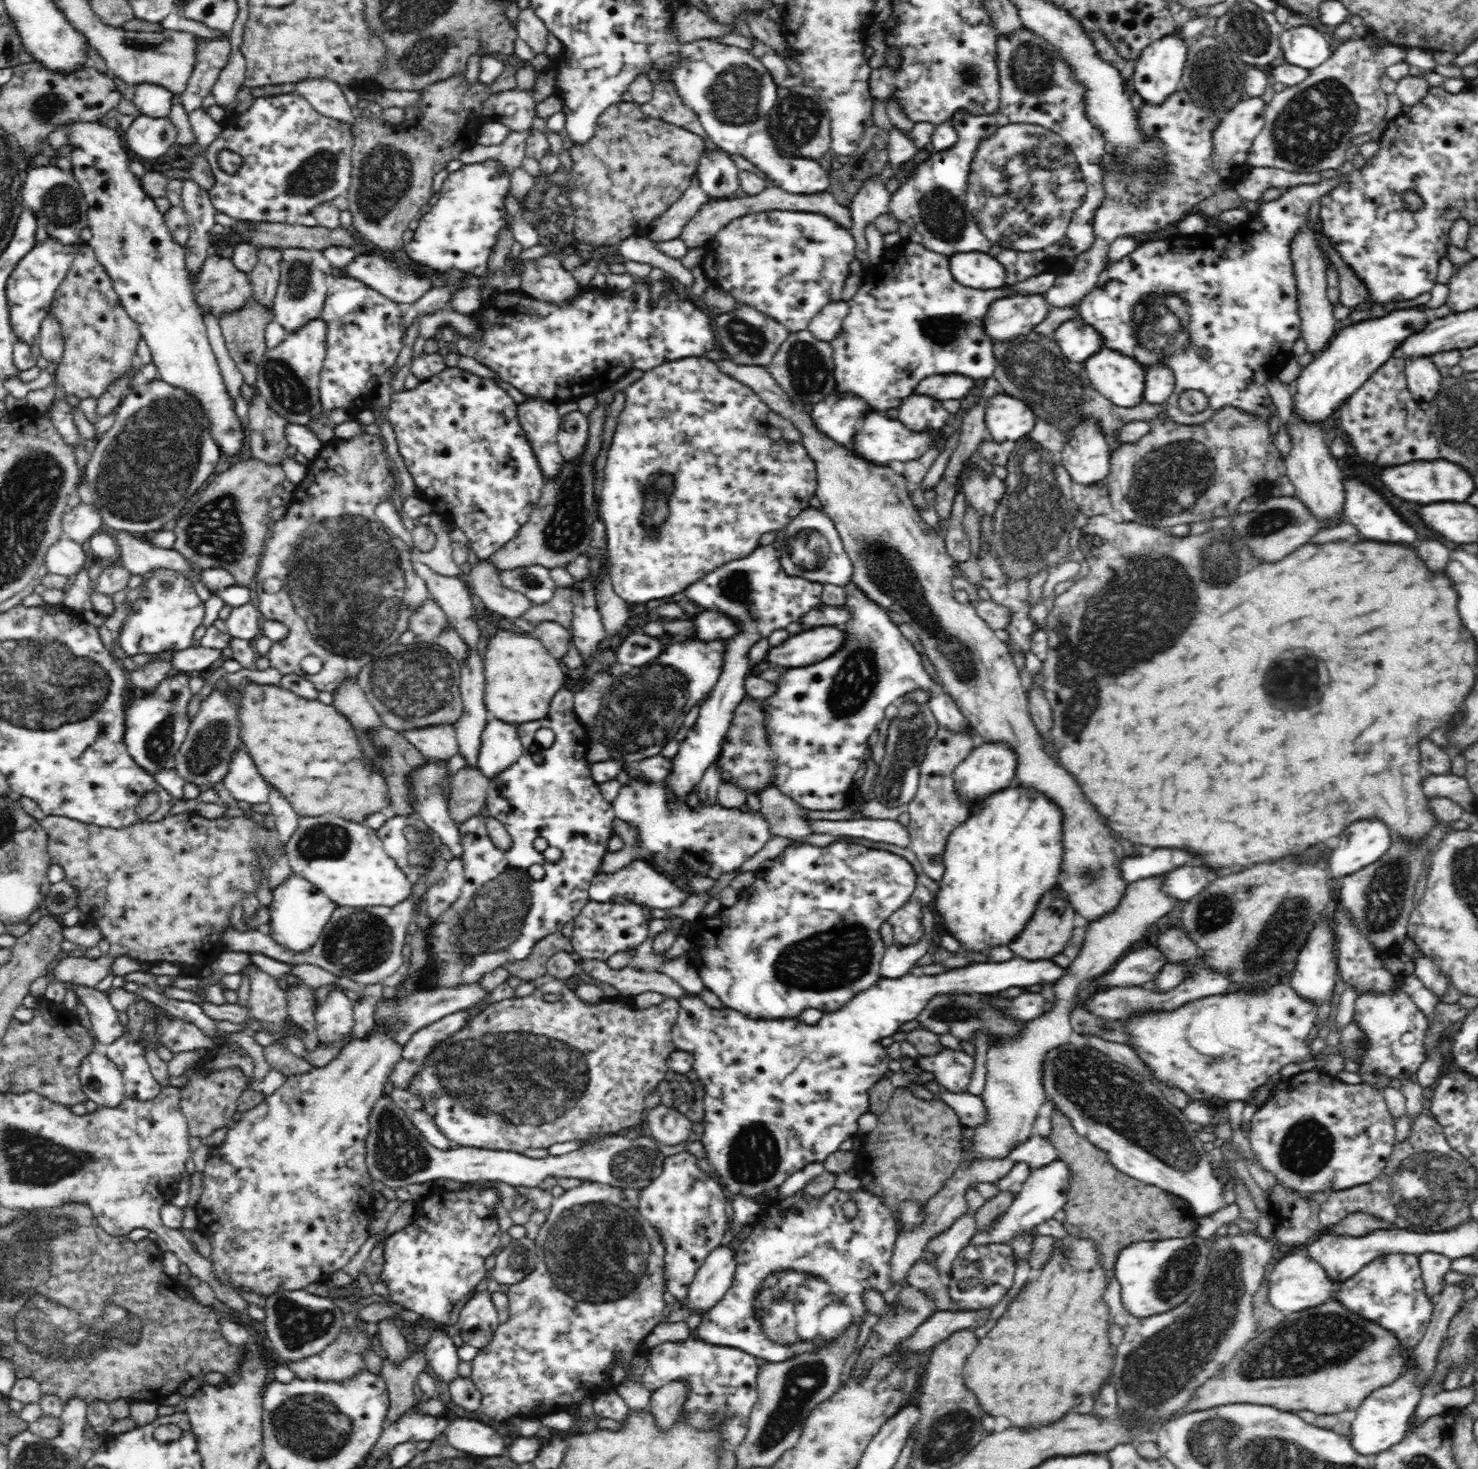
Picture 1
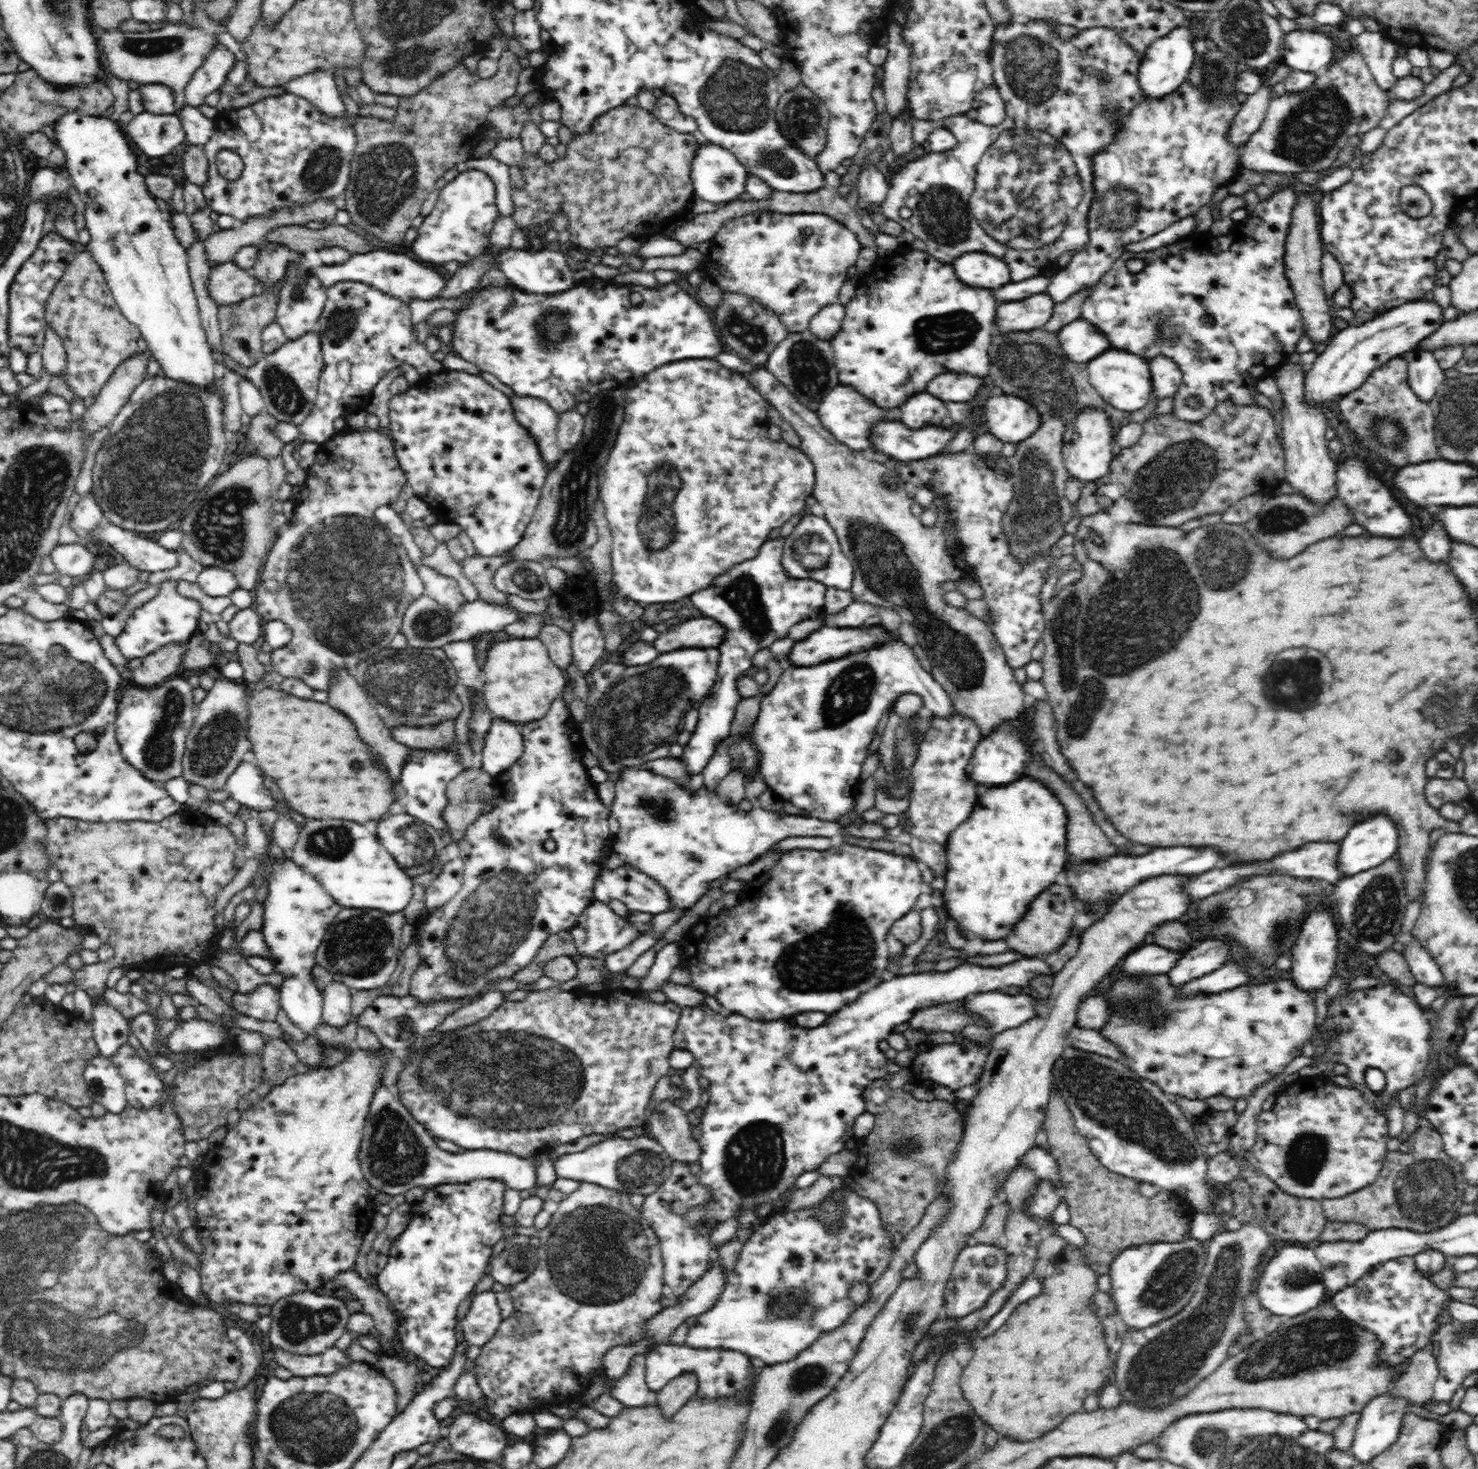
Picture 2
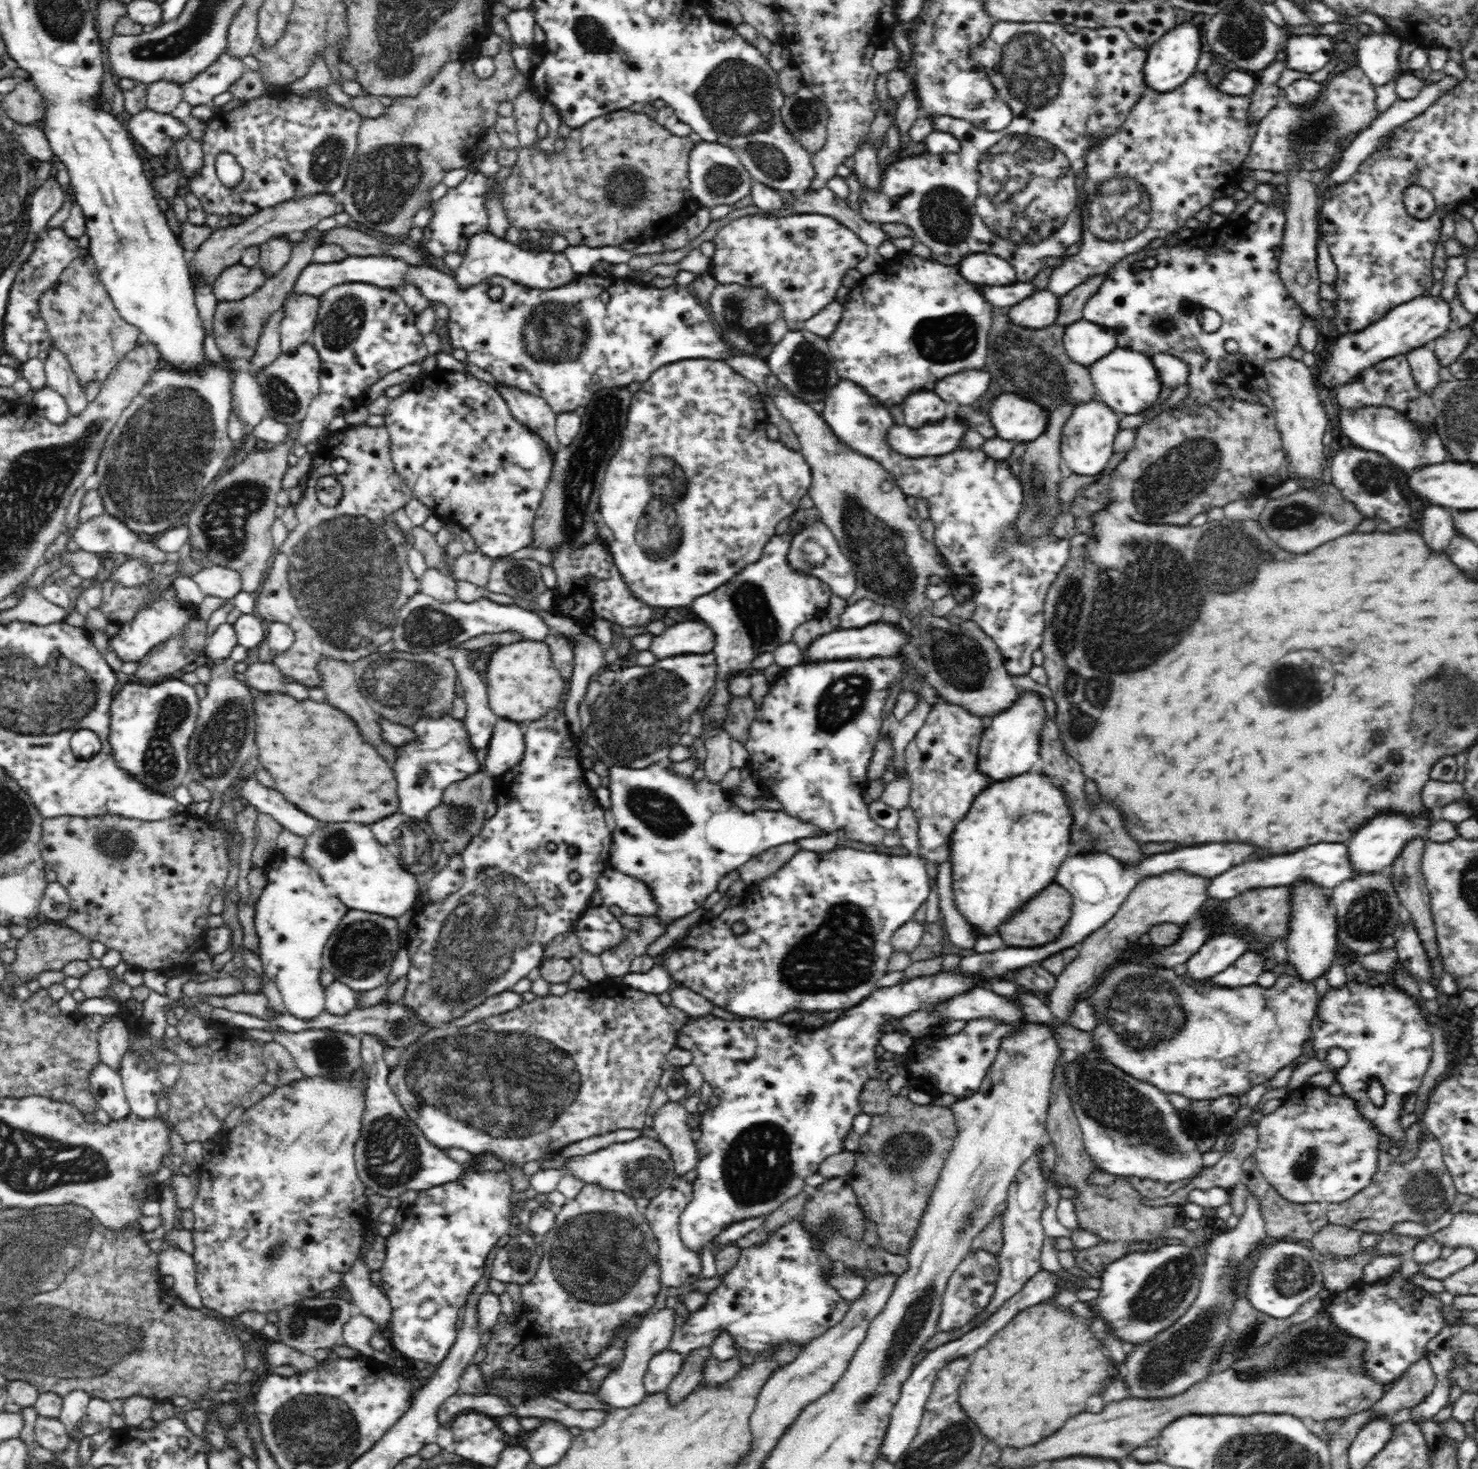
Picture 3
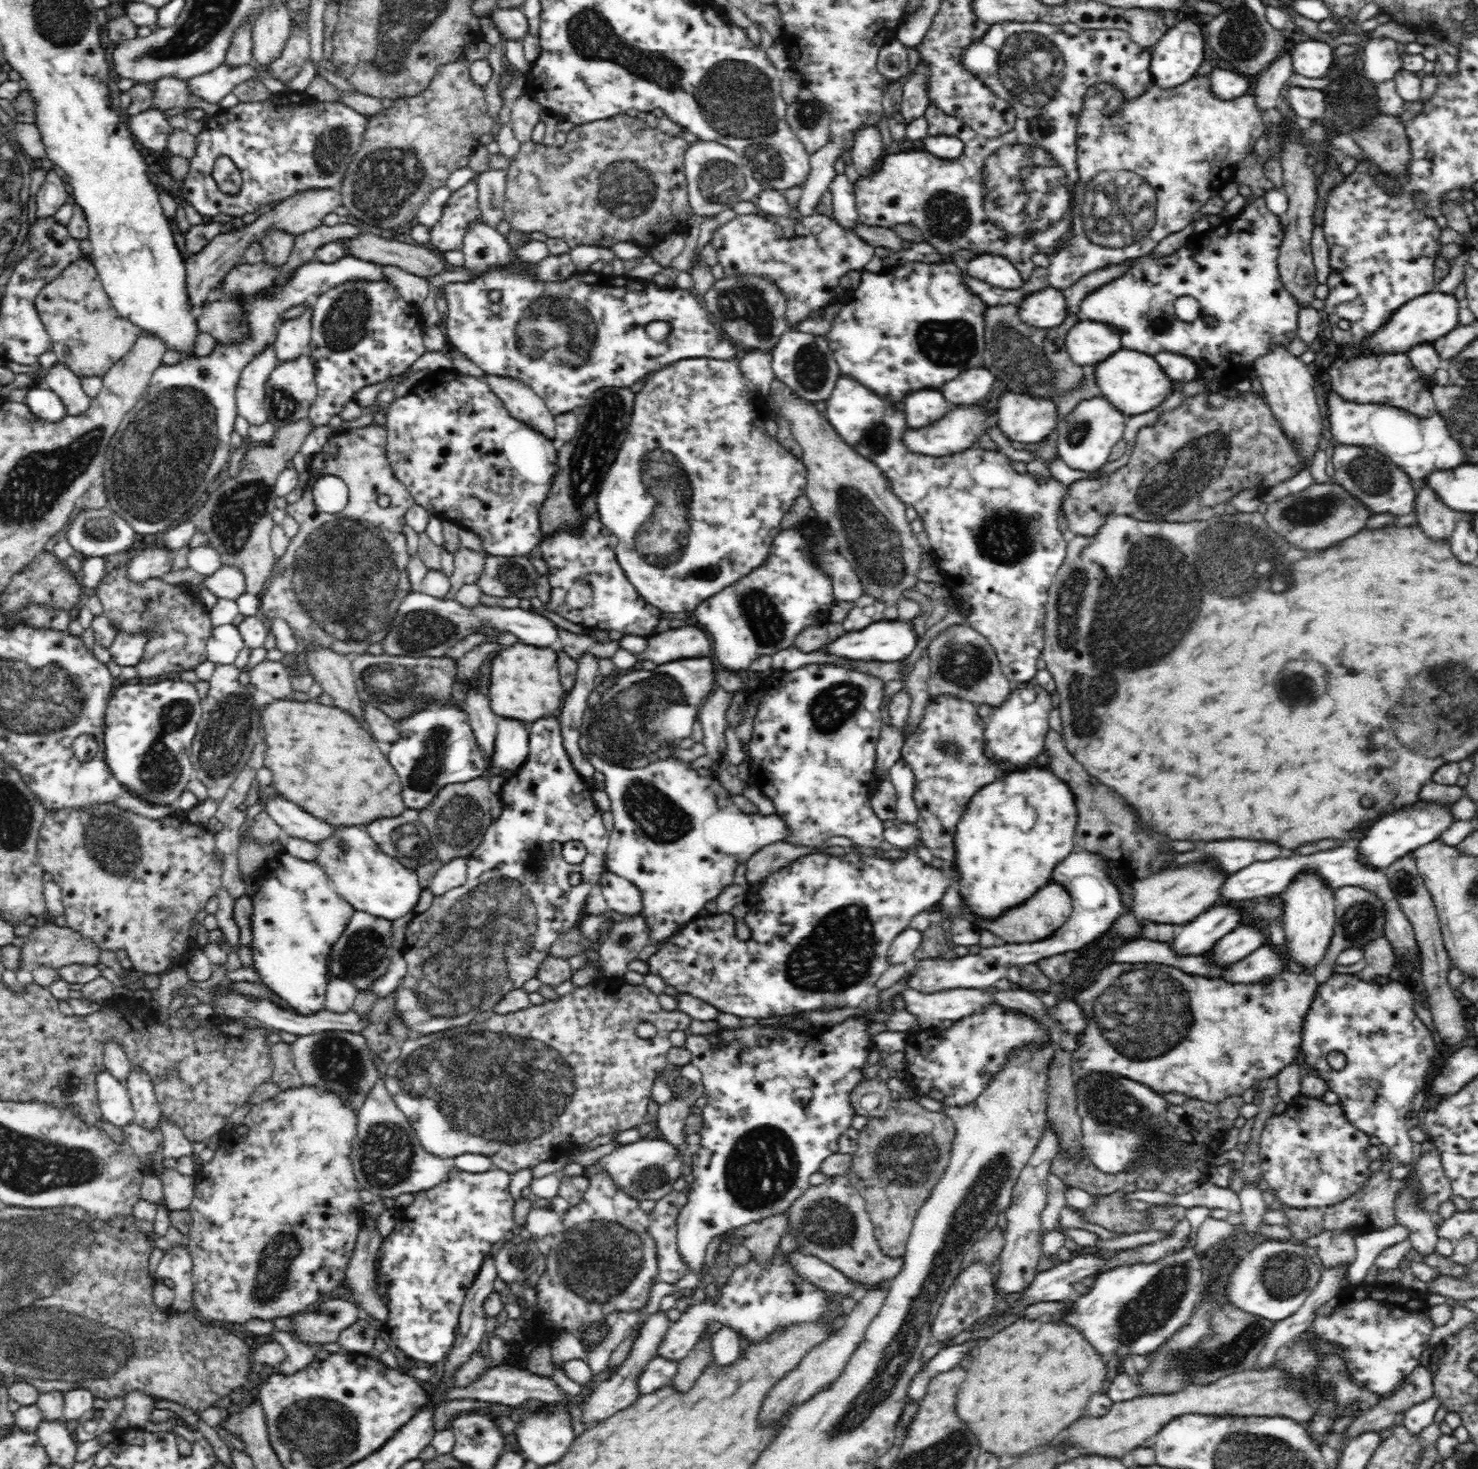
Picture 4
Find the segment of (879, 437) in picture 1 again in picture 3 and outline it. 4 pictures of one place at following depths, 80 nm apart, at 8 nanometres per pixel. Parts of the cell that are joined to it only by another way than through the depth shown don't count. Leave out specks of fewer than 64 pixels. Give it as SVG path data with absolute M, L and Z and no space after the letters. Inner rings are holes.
M944 418L934 426L924 425L915 429L894 424L890 426L892 430L886 430L885 442L895 454L905 458L941 458L948 452L958 449L967 427L970 426L966 426L958 418Z

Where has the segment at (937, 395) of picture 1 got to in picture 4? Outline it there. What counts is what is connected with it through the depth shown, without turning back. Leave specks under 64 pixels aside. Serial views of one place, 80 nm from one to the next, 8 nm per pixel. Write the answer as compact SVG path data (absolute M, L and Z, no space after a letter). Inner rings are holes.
M974 368L966 370L942 384L940 390L948 402L954 404L976 404L994 386L994 374L988 368Z

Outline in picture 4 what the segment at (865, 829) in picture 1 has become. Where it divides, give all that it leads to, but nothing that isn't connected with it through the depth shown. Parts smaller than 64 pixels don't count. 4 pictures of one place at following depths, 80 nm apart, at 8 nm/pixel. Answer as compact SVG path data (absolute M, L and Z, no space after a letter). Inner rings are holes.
M592 754L588 757L588 761L592 764L594 770L601 772L605 776L604 792L608 794L611 808L610 812L613 816L613 828L609 831L610 840L609 847L606 851L606 860L604 862L606 870L614 872L618 876L625 878L635 884L641 890L643 909L640 915L648 925L649 939L651 943L664 942L668 940L678 928L684 927L687 923L694 918L699 917L703 913L706 902L714 900L717 896L726 888L734 884L734 872L736 867L743 862L746 862L755 852L762 850L765 846L772 843L780 843L789 838L792 835L792 829L785 820L781 819L781 816L773 813L771 815L761 815L760 813L744 813L734 805L732 795L722 787L722 784L717 778L710 780L710 777L704 777L698 775L697 765L693 768L693 762L683 762L680 759L676 759L672 756L656 760L653 764L646 766L645 768L621 768L611 766L604 760L598 758Z

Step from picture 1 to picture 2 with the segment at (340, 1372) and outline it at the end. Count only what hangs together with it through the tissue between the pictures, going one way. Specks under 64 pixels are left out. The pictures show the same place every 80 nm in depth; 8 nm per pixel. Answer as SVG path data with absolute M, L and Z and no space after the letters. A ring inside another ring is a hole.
M337 1347L327 1348L317 1355L292 1355L275 1348L274 1360L279 1366L288 1368L292 1374L300 1377L330 1377L340 1364L348 1364L350 1358Z

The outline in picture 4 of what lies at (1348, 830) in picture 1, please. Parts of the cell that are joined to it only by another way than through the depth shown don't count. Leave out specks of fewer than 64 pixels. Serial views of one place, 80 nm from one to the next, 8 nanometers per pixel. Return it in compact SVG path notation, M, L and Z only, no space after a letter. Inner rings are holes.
M1422 800L1389 815L1378 816L1378 822L1368 830L1366 838L1360 842L1360 850L1355 852L1358 854L1358 862L1362 862L1364 866L1384 870L1408 852L1439 840L1440 834L1446 832L1454 821L1454 815L1450 814L1450 805Z

